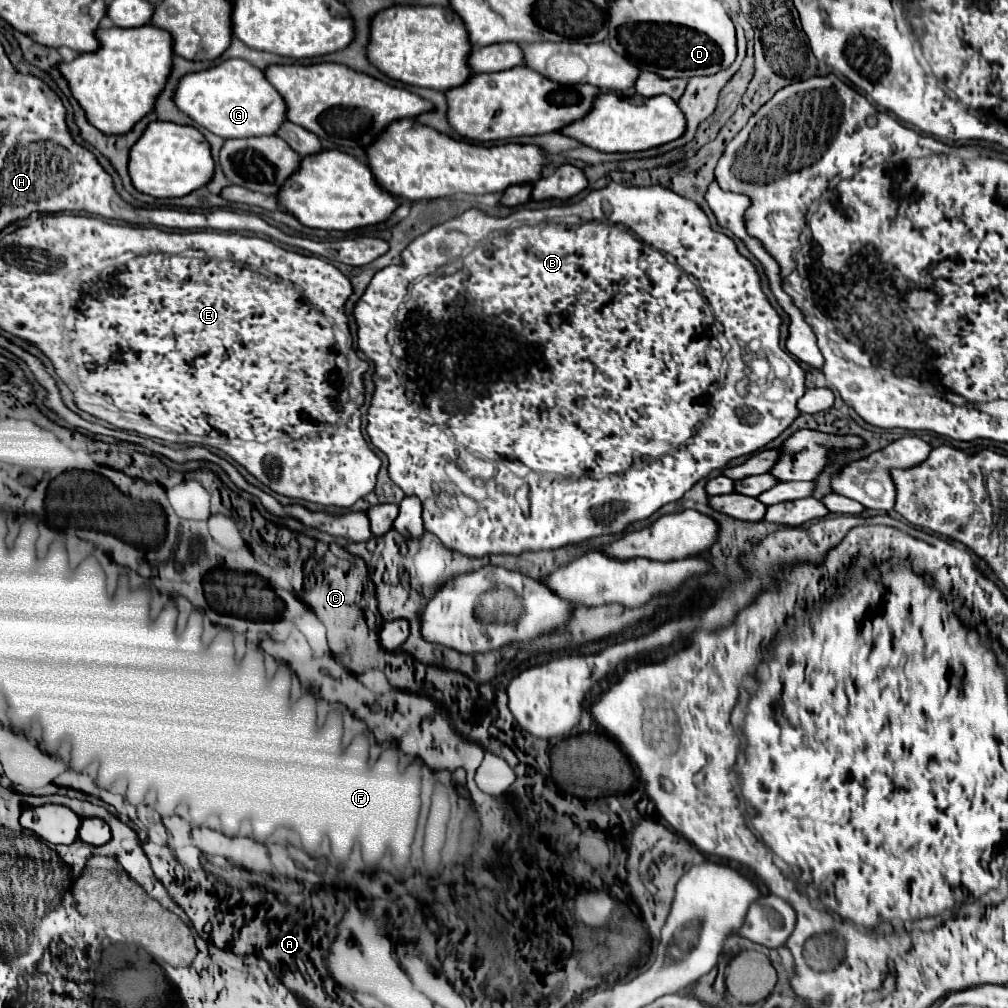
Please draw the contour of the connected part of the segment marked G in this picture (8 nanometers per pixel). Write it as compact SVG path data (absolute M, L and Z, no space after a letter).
M229 59L213 69L185 75L179 81L175 103L195 123L223 139L275 135L287 121L287 105L279 91L267 81L263 69L245 59Z

